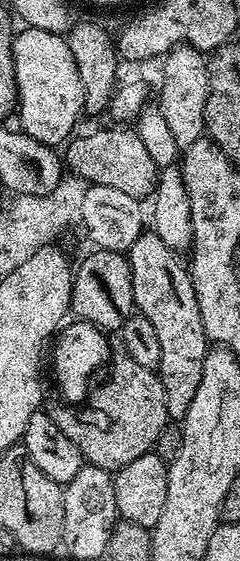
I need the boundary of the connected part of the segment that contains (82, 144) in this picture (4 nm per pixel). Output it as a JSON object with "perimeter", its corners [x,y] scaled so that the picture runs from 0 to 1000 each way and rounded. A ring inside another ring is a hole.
{"perimeter":[[[467,225],[483,226],[450,226],[438,234],[383,234],[371,241],[321,239],[279,257],[279,303],[296,310],[304,305],[325,317],[354,319],[354,328],[458,330],[458,337],[492,337],[504,344],[529,344],[588,358],[613,357],[650,339],[658,299],[642,280],[625,280],[608,258],[592,258],[592,244],[575,244],[575,237],[546,225]]]}

